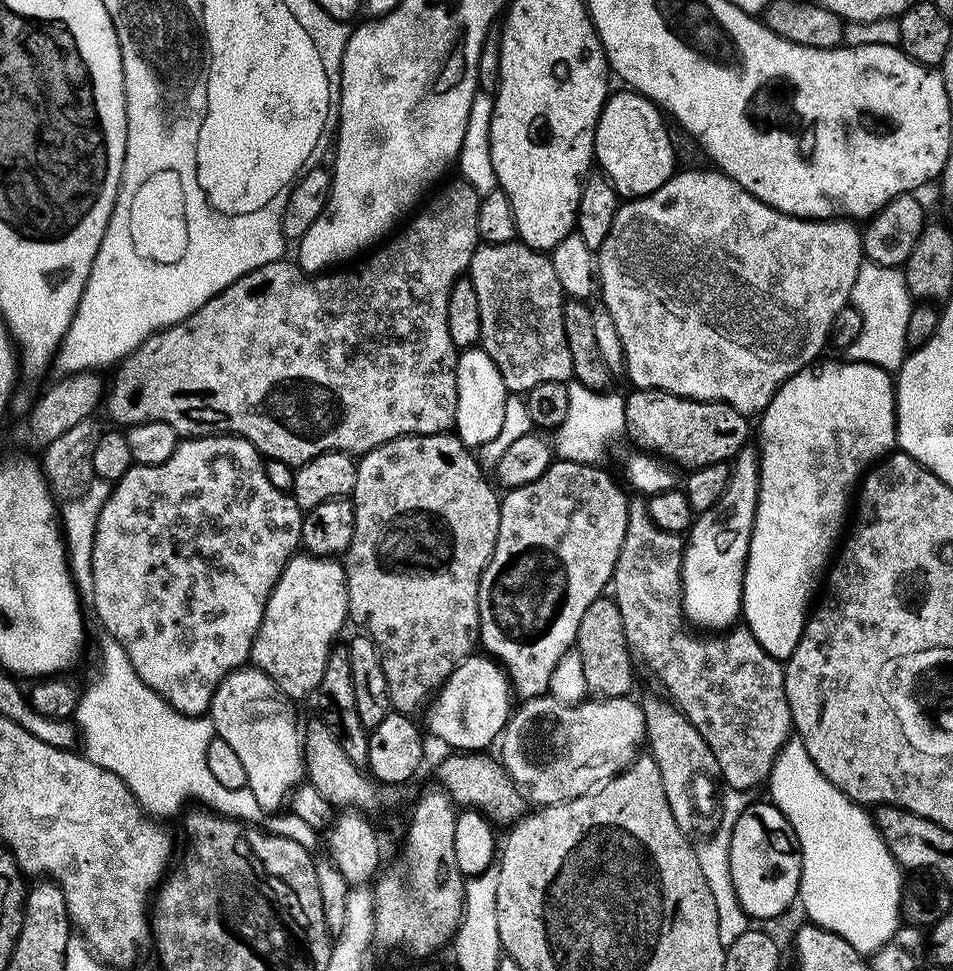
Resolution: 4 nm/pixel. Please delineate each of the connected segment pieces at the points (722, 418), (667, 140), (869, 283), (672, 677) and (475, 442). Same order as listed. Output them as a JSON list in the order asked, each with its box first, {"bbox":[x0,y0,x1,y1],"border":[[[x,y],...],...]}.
[{"bbox":[624,386,749,470],"border":[[[651,386],[629,393],[624,396],[626,436],[640,447],[637,449],[655,454],[673,465],[681,464],[684,470],[731,461],[749,443],[749,417],[721,400],[691,400],[678,394],[654,390]]]},{"bbox":[594,91,677,197],"border":[[[613,91],[600,111],[594,138],[594,160],[621,197],[648,196],[677,171],[676,148],[660,117],[661,109],[638,92],[623,91]]]},{"bbox":[846,262,914,374],"border":[[[871,262],[861,264],[858,278],[854,278],[850,304],[858,310],[858,314],[862,314],[862,332],[846,349],[847,359],[854,364],[873,364],[889,374],[899,373],[909,351],[906,324],[914,307],[903,271]]]},{"bbox":[610,494,794,790],"border":[[[640,494],[633,495],[628,502],[626,538],[622,538],[622,550],[618,554],[618,562],[612,571],[610,592],[615,599],[618,610],[622,614],[622,626],[624,627],[624,633],[628,639],[629,647],[634,649],[639,663],[641,660],[641,662],[660,679],[661,686],[668,691],[665,692],[667,697],[680,709],[682,714],[686,714],[686,718],[694,726],[694,730],[698,730],[698,734],[702,734],[702,738],[706,738],[706,742],[710,746],[710,750],[716,759],[718,772],[721,772],[721,774],[732,783],[730,784],[731,787],[736,790],[751,790],[750,788],[754,787],[755,784],[763,785],[765,781],[767,781],[768,774],[772,770],[772,762],[776,759],[777,752],[784,747],[786,741],[794,732],[792,711],[788,705],[786,686],[784,685],[784,664],[776,660],[766,650],[762,650],[758,638],[754,638],[754,634],[746,626],[733,627],[723,634],[697,634],[695,631],[690,630],[684,615],[684,591],[682,590],[682,562],[684,561],[685,543],[685,537],[681,534],[670,534],[666,530],[658,530],[658,526],[654,526],[654,518],[650,518],[647,499]]]},{"bbox":[455,347,508,450],"border":[[[483,347],[463,349],[456,358],[456,427],[455,435],[467,448],[477,450],[497,437],[504,428],[508,387],[502,382],[498,366],[484,352]]]}]

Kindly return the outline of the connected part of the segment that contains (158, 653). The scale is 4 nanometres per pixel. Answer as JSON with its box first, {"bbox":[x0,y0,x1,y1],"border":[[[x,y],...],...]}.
{"bbox":[91,434,304,716],"border":[[[224,434],[215,441],[208,442],[205,448],[177,447],[170,458],[161,464],[133,463],[120,480],[111,485],[108,501],[105,502],[97,522],[94,534],[92,570],[94,596],[91,607],[96,608],[96,616],[104,626],[103,631],[113,636],[126,650],[138,678],[160,695],[171,708],[183,712],[186,716],[200,716],[209,711],[213,692],[229,672],[245,667],[252,655],[252,643],[260,629],[260,623],[266,610],[266,602],[279,582],[284,568],[297,555],[300,543],[300,527],[304,521],[304,512],[298,502],[289,493],[270,486],[264,469],[265,457],[248,440],[241,436]]]}

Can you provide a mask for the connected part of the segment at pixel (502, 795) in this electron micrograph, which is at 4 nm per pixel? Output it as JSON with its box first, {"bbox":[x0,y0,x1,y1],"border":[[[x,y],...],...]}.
{"bbox":[438,751,525,821],"border":[[[465,751],[463,754],[447,756],[438,769],[440,780],[444,783],[443,791],[451,796],[457,805],[464,804],[460,806],[467,806],[472,810],[483,810],[493,821],[515,821],[525,815],[525,797],[521,789],[512,783],[512,777],[509,776],[499,759],[495,755],[488,755],[492,754],[485,754],[483,751]]]}

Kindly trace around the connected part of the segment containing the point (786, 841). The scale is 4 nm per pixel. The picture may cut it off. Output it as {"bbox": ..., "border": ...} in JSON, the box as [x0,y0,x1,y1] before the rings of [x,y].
{"bbox":[729,803,800,920],"border":[[[749,803],[736,820],[729,842],[729,870],[737,898],[749,917],[768,920],[794,904],[800,890],[800,853],[790,822],[775,804]]]}

